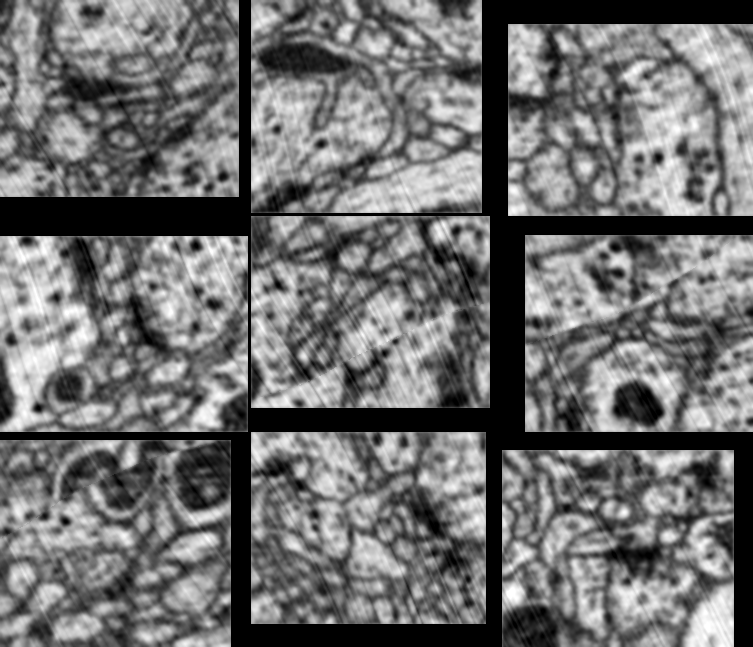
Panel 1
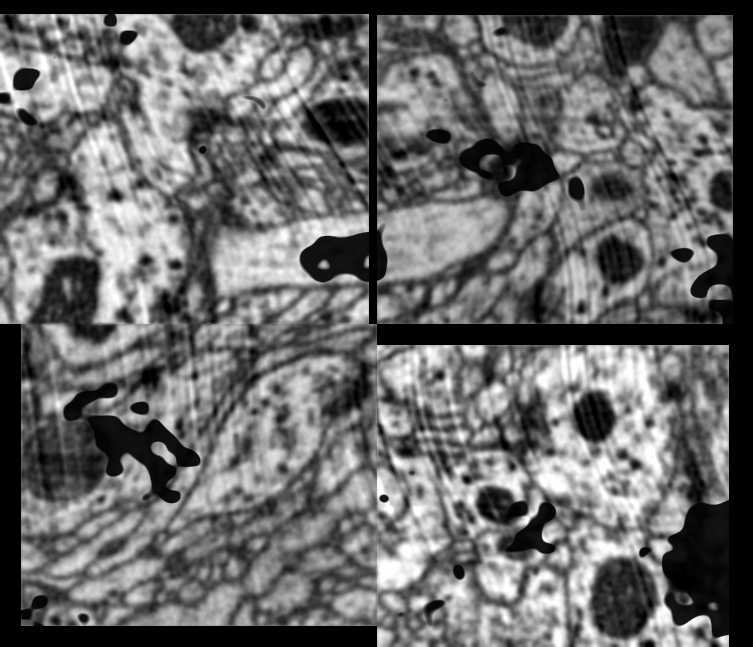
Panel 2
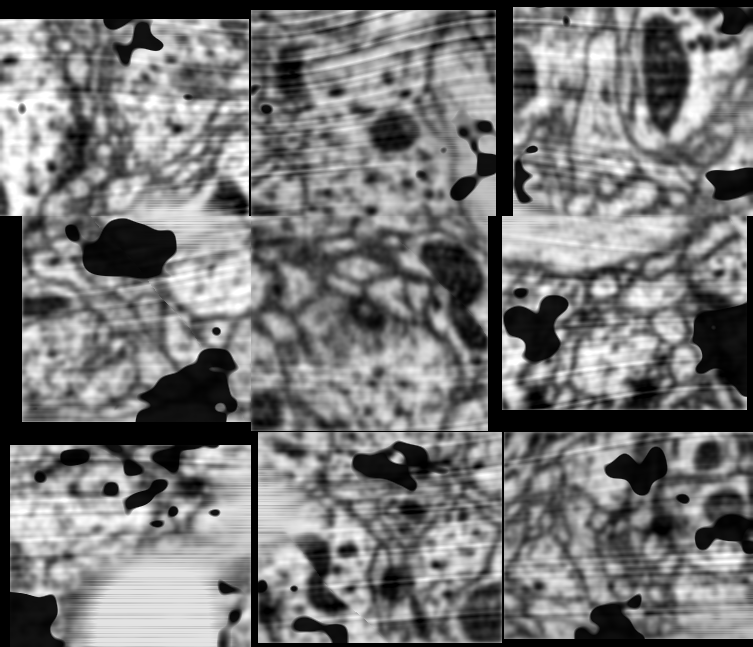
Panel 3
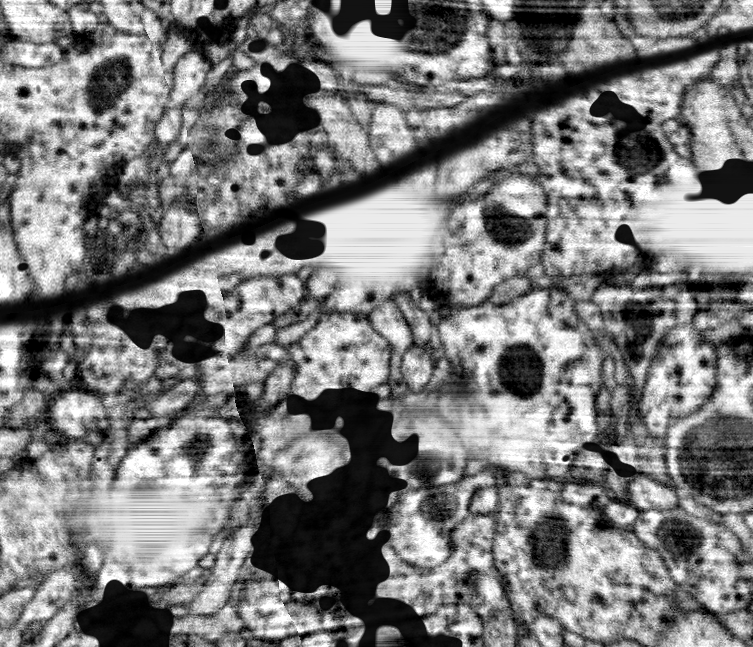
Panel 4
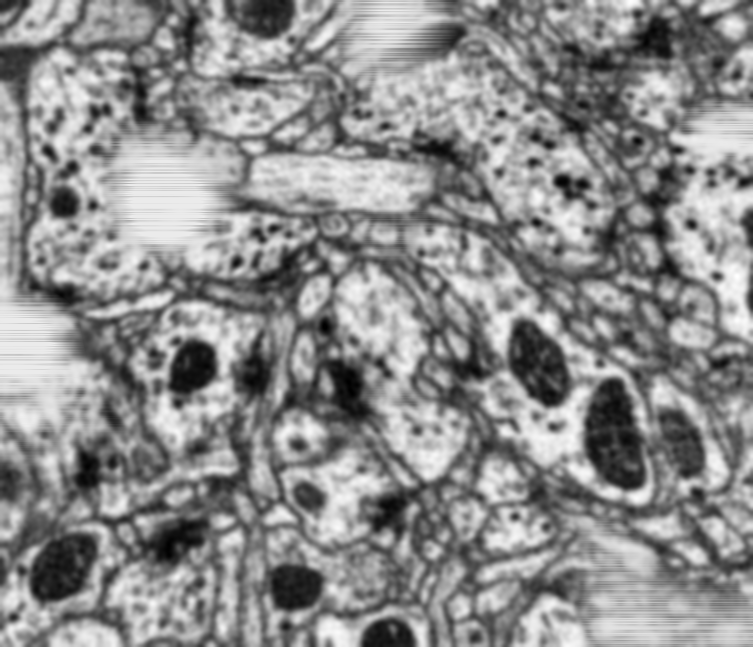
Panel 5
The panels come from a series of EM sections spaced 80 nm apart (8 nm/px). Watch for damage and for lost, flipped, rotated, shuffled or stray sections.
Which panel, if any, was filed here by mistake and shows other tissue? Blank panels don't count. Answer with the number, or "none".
none

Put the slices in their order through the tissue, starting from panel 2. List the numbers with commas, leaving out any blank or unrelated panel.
2, 4, 3, 5, 1

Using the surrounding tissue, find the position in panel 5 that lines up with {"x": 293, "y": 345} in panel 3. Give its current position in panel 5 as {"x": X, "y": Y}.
{"x": 245, "y": 541}

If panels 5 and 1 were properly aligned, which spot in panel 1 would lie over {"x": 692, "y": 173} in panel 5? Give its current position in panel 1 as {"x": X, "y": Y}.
{"x": 59, "y": 248}

